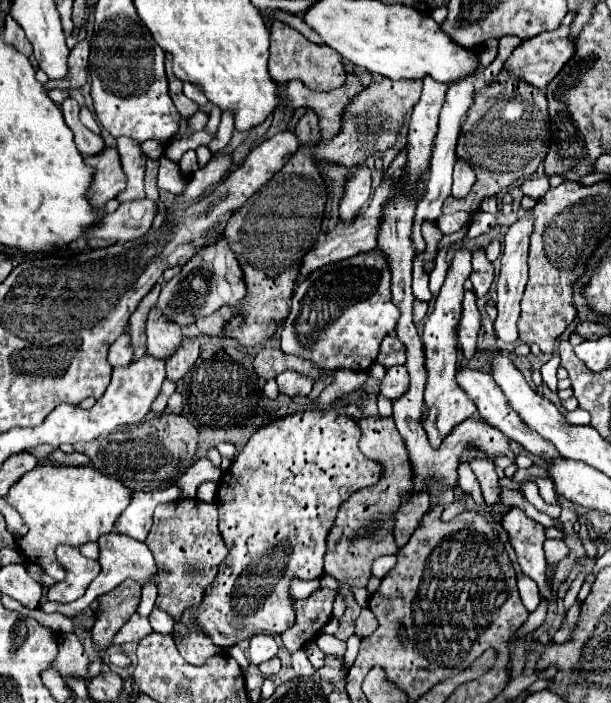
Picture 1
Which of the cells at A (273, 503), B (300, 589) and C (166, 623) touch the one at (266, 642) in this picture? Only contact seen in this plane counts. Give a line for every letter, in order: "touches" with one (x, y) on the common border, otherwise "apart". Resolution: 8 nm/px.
A: touches (260, 633)
B: apart
C: apart

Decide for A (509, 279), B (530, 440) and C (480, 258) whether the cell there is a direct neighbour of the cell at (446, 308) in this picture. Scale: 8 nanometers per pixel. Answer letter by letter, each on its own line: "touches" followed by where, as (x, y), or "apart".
A: apart
B: touches (465, 391)
C: touches (472, 267)

